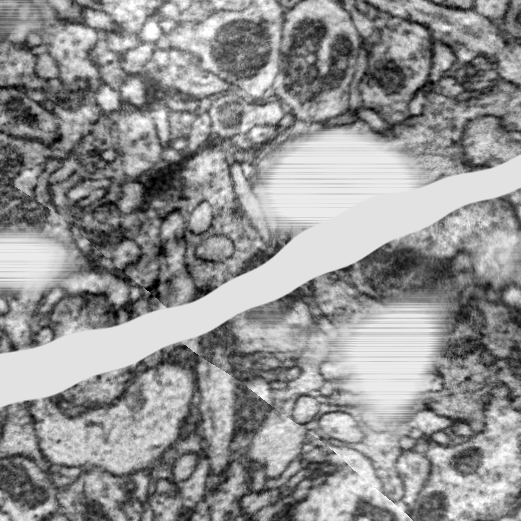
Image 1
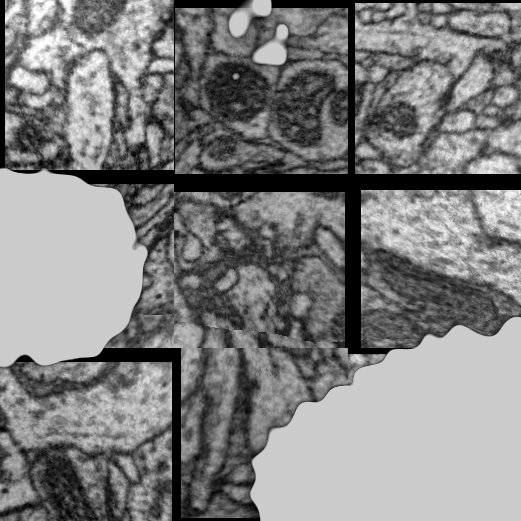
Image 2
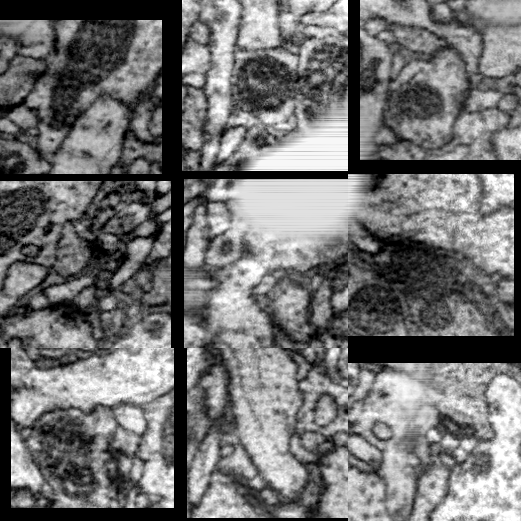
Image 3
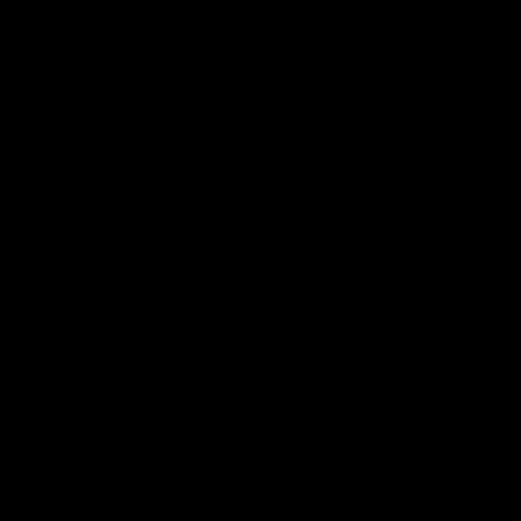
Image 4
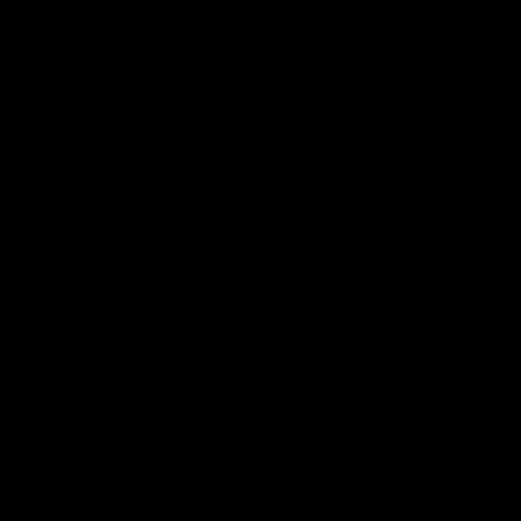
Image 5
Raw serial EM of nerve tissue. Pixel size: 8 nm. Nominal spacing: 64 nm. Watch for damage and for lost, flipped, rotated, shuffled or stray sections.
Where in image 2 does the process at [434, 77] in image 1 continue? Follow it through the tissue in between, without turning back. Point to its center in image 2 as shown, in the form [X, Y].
[478, 79]

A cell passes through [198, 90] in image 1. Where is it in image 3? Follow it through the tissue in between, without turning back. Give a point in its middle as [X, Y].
[187, 128]

